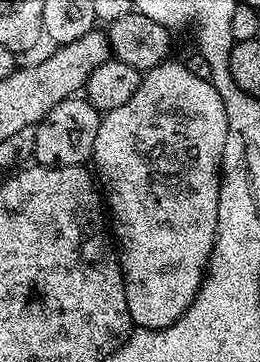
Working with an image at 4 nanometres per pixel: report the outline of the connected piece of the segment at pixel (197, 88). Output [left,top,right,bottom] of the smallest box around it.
[93,60,227,330]

